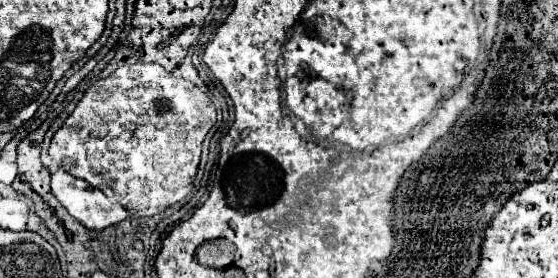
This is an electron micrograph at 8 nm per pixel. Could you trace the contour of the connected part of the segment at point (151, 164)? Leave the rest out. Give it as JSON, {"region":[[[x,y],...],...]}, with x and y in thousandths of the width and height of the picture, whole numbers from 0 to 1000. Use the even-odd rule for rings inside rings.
{"region":[[[238,227],[206,248],[195,277],[167,299],[134,399],[116,428],[88,522],[91,572],[181,680],[199,723],[220,737],[231,773],[271,781],[335,709],[357,601],[360,514],[385,450],[385,378],[357,313],[299,263],[285,227]]]}

